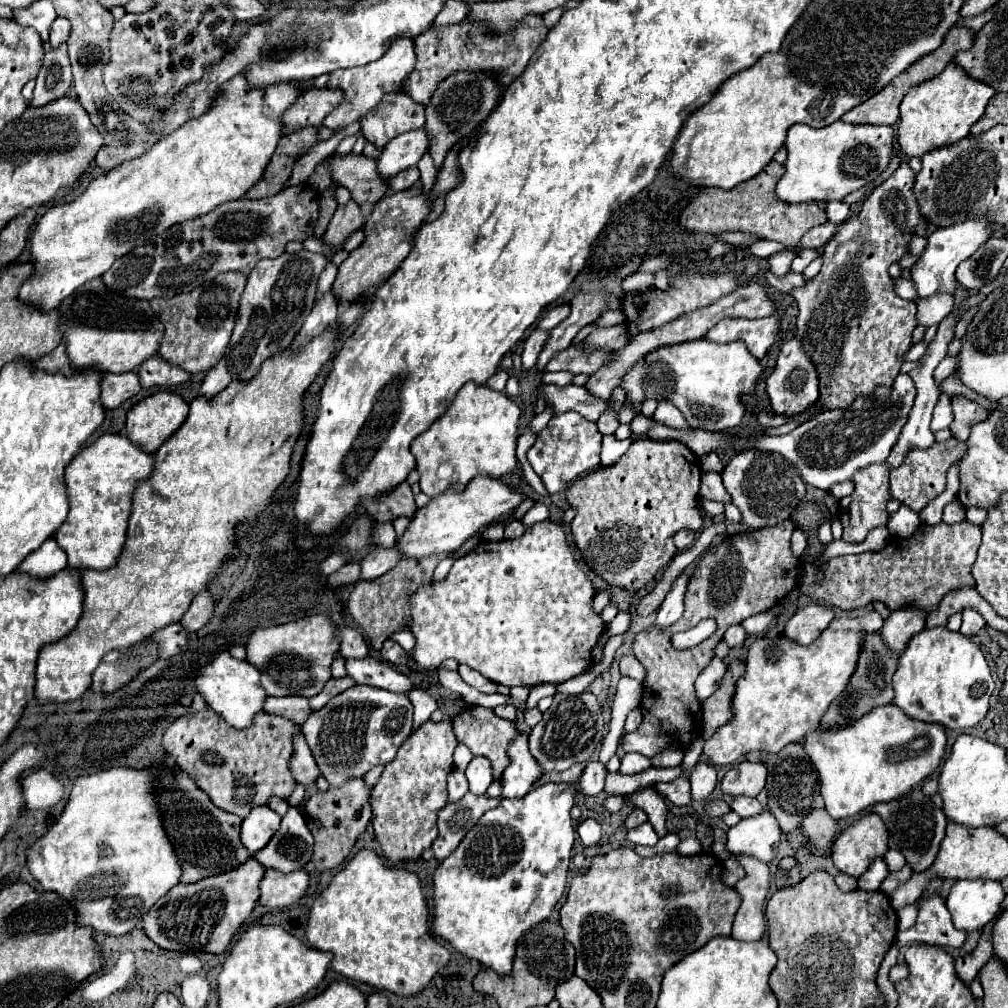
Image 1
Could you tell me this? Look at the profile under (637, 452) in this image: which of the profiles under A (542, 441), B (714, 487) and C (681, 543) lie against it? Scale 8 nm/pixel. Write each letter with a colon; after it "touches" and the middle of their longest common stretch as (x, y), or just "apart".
A: touches (582, 474)
B: touches (699, 484)
C: touches (679, 531)

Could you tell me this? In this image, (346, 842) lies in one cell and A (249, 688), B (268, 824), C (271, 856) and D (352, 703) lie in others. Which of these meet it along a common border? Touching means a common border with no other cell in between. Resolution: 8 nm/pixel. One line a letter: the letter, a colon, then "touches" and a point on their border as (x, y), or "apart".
A: apart
B: apart
C: touches (311, 833)
D: touches (346, 781)

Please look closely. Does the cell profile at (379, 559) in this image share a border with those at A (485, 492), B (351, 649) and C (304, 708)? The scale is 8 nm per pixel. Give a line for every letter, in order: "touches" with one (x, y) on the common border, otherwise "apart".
A: touches (399, 551)
B: apart
C: apart

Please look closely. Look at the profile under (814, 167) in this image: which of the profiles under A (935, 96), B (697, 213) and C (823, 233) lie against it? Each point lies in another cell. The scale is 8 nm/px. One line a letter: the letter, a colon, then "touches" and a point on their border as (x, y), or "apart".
A: touches (895, 138)
B: touches (789, 202)
C: apart

